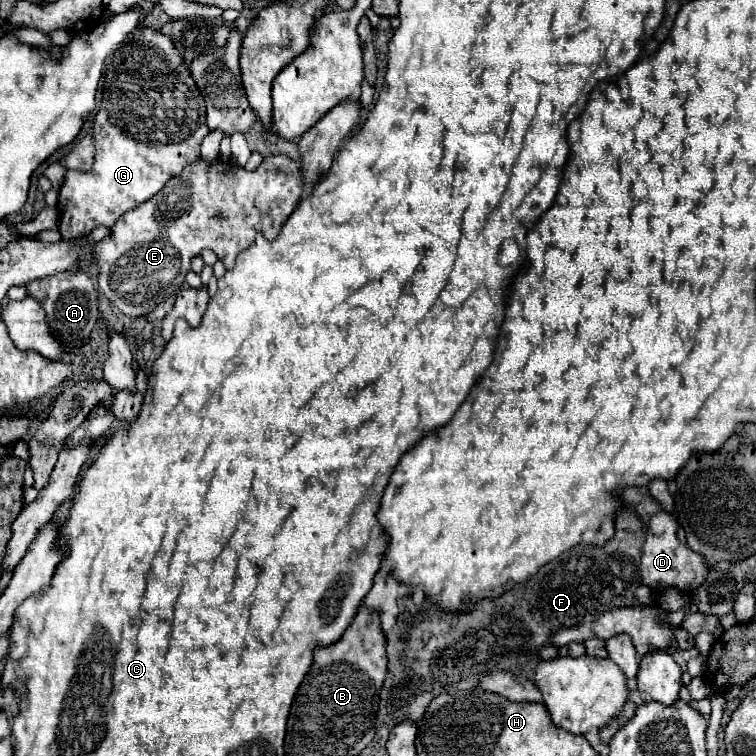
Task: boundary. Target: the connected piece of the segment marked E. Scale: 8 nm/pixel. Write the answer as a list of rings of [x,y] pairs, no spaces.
[[[268,156],[254,172],[246,172],[232,162],[204,162],[198,160],[184,168],[184,172],[172,178],[160,194],[140,204],[128,214],[120,216],[112,226],[110,236],[92,246],[92,262],[98,266],[98,288],[100,292],[126,316],[138,318],[156,308],[162,300],[178,292],[190,270],[190,260],[202,250],[212,250],[224,266],[230,270],[236,256],[254,244],[256,234],[262,232],[266,238],[274,238],[288,216],[296,210],[302,198],[302,174],[300,164],[286,156]]]

